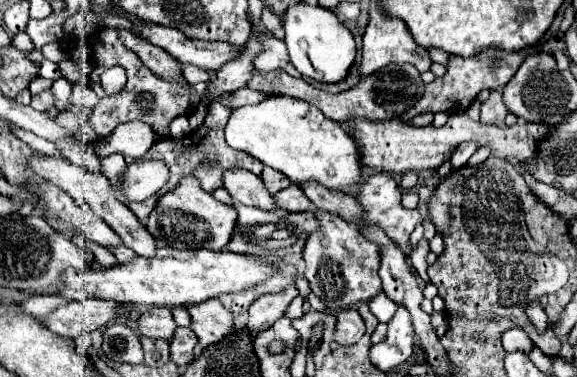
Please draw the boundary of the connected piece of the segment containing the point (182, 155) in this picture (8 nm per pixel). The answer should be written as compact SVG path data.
M216 100L216 102L210 104L208 114L206 114L206 120L204 120L204 124L200 126L200 136L194 138L194 136L190 134L190 136L186 136L186 138L180 138L180 140L174 140L174 138L170 138L170 140L158 140L158 142L150 148L150 152L148 152L144 158L164 158L164 160L168 162L168 166L170 166L170 180L168 180L168 186L164 186L158 194L151 196L143 202L129 202L128 206L132 208L132 212L134 212L140 220L146 220L148 214L156 208L160 196L164 196L164 194L168 194L170 190L174 190L174 188L180 184L180 180L182 180L184 176L188 176L188 174L194 174L194 176L200 180L200 186L202 186L206 192L214 192L214 190L222 188L222 186L224 186L224 184L222 184L222 174L224 174L224 170L230 170L230 168L242 166L244 170L250 170L250 172L254 172L254 174L258 174L258 176L262 174L264 164L262 164L260 160L256 160L256 158L252 158L252 156L248 156L248 154L244 154L244 152L232 150L232 148L226 144L226 140L224 140L224 126L226 126L226 120L228 120L230 112L232 112L232 110L230 110L228 106L220 104L220 100Z

